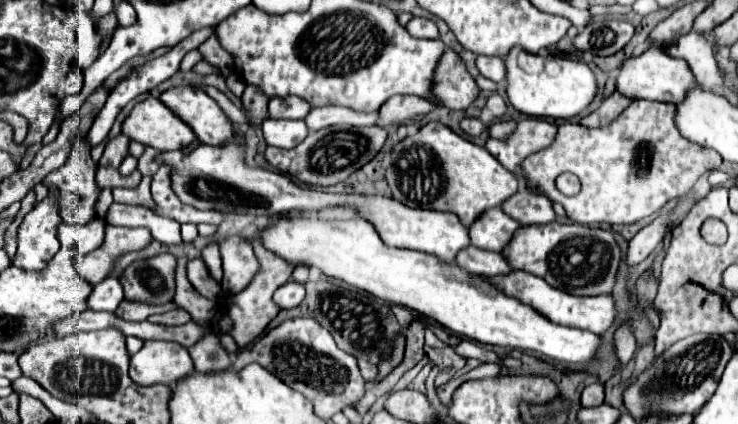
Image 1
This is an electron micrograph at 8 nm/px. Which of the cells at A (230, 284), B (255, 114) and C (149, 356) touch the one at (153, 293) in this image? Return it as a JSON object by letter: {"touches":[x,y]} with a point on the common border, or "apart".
{"A":"apart","B":"apart","C":"apart"}

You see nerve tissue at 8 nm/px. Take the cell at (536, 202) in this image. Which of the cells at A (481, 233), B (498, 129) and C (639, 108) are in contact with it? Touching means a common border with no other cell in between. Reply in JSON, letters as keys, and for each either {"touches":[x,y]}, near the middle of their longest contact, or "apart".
{"A":{"touches":[511,216]},"B":"apart","C":{"touches":[539,193]}}

